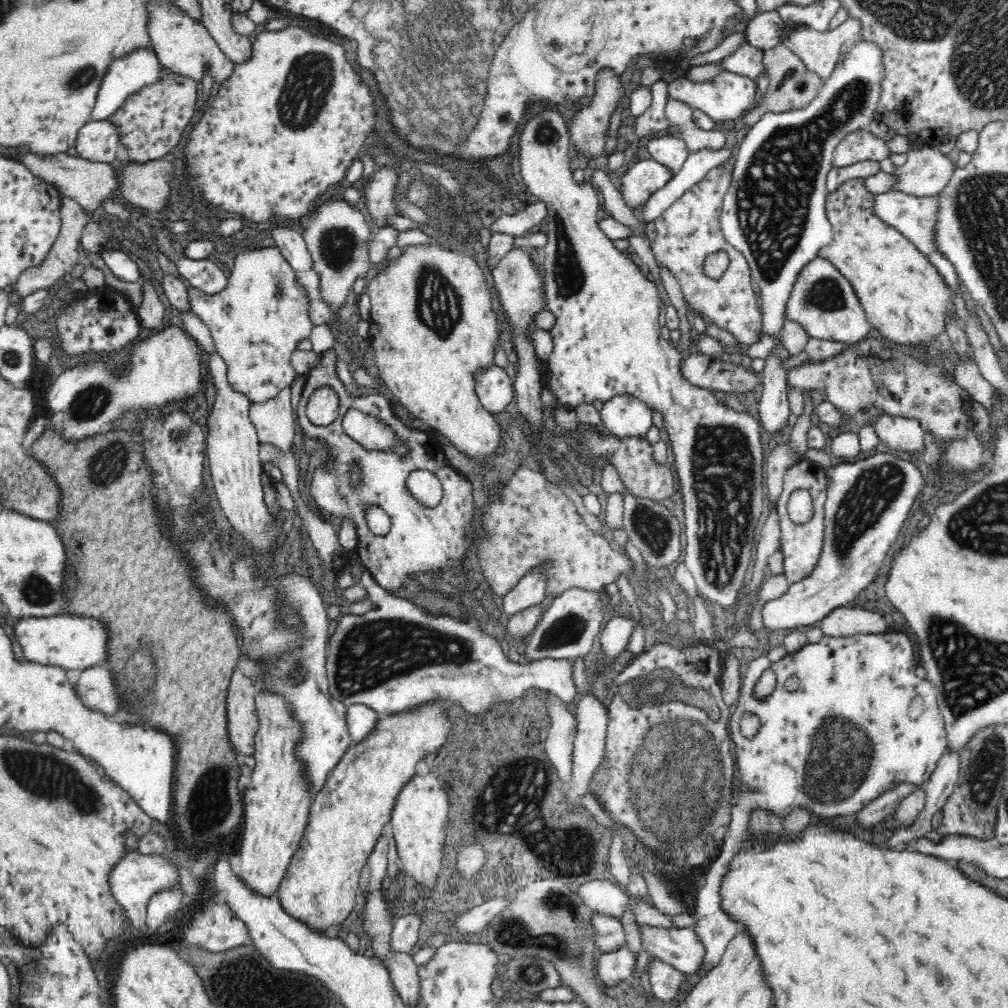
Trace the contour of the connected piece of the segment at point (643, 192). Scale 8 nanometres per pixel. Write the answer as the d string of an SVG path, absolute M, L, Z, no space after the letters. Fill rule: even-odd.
M656 160L638 161L621 178L621 195L626 205L636 214L648 198L674 178L675 170Z

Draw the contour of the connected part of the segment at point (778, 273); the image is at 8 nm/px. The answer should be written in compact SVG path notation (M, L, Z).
M861 39L856 42L854 48L850 48L846 54L838 54L836 64L834 64L832 68L832 74L825 80L825 83L821 86L818 94L810 104L792 111L764 112L764 114L760 116L760 120L756 121L756 124L747 127L740 135L740 142L734 152L736 161L732 172L732 184L724 198L720 212L721 233L725 237L725 240L736 250L739 250L747 259L752 280L758 285L758 288L760 288L760 298L762 298L762 306L760 306L762 314L762 334L766 335L766 337L776 339L778 345L783 345L781 336L783 335L784 323L786 323L788 318L788 300L790 300L791 292L798 282L800 273L803 272L803 268L806 267L812 259L819 256L819 252L824 247L828 247L833 241L831 221L827 217L827 198L829 193L826 190L826 176L828 176L828 172L834 167L833 154L838 143L844 140L851 132L868 129L870 122L876 119L876 112L879 110L880 95L883 91L882 82L886 72L886 60L883 60L883 58L883 48L879 44L876 44L875 41L872 40Z

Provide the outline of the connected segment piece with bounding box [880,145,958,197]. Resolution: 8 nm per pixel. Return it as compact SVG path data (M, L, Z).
M926 145L920 150L908 150L907 158L898 169L886 158L880 162L881 171L900 174L899 191L918 197L939 196L958 170L938 147Z

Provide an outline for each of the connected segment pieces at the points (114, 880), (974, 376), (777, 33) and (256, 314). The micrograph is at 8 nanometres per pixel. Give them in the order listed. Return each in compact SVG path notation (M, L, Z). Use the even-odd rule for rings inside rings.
M130 849L130 852L120 859L118 867L111 872L111 890L120 902L120 907L127 912L132 924L134 926L140 924L140 928L136 928L138 932L146 930L149 898L163 890L181 888L180 868L182 866L176 866L174 862L164 856L145 855Z
M959 361L951 367L955 380L967 389L971 398L981 402L990 412L993 409L993 386L980 374L977 364L974 362Z
M775 9L758 13L747 24L746 42L760 50L770 50L783 42L788 27Z
M278 246L242 250L242 252L236 256L236 260L234 260L234 268L232 268L232 274L228 278L228 286L222 290L222 292L207 297L203 290L194 288L188 284L188 303L190 303L191 312L208 326L215 344L215 350L227 364L228 383L230 383L230 387L232 387L232 390L236 391L237 394L246 396L246 398L250 399L251 403L263 403L276 398L282 389L290 387L291 383L294 382L297 372L294 370L294 367L290 366L290 356L292 356L292 353L296 350L296 344L298 344L300 340L309 338L315 327L315 323L312 321L311 297L307 296L307 287L299 280L299 273L296 272L293 266L284 258L283 252Z

